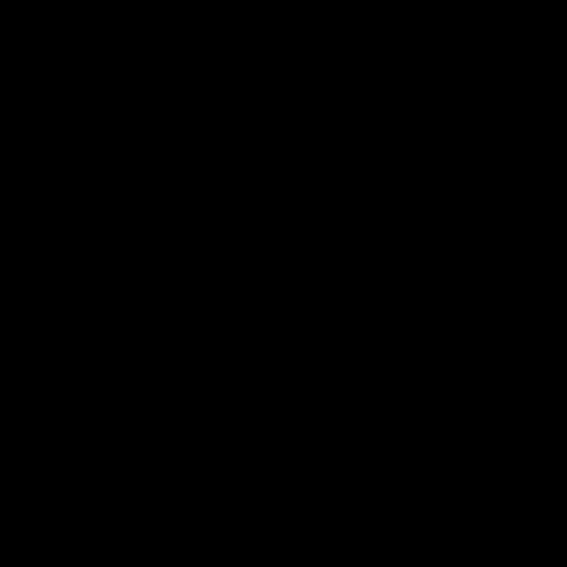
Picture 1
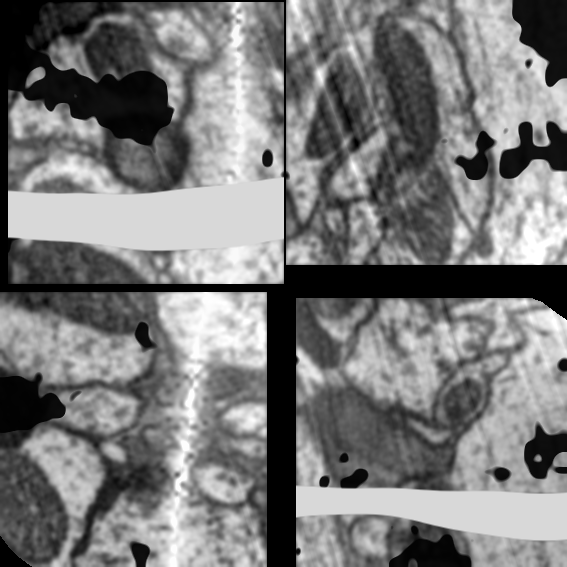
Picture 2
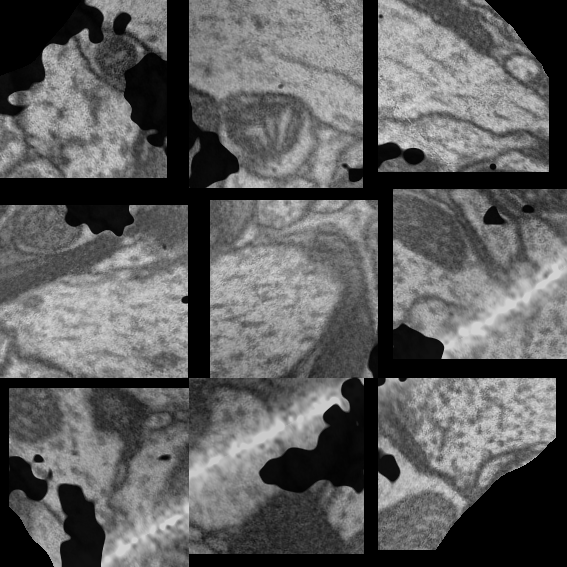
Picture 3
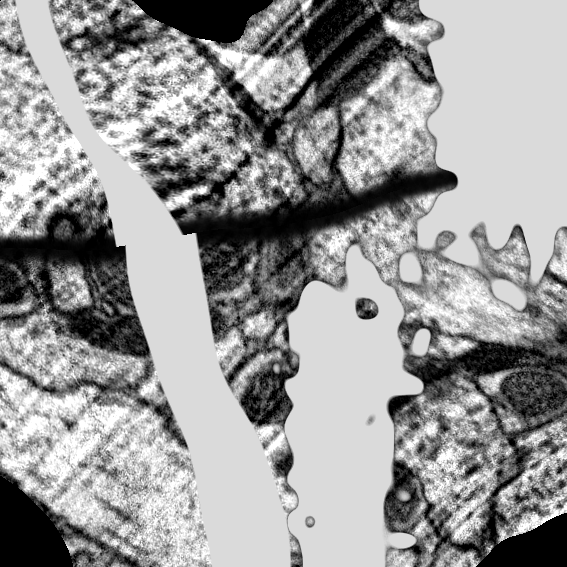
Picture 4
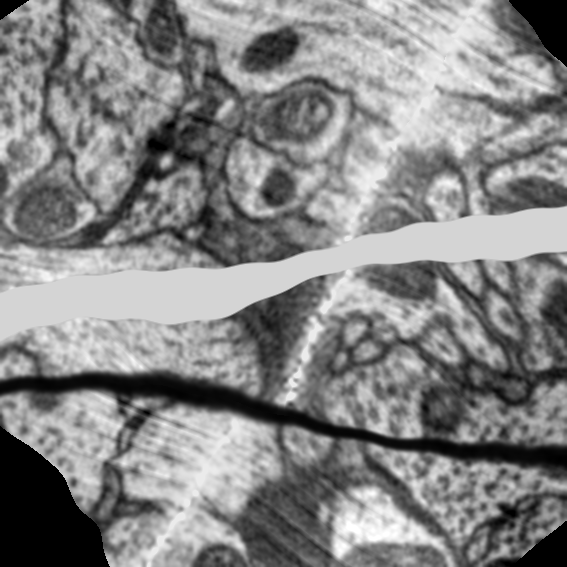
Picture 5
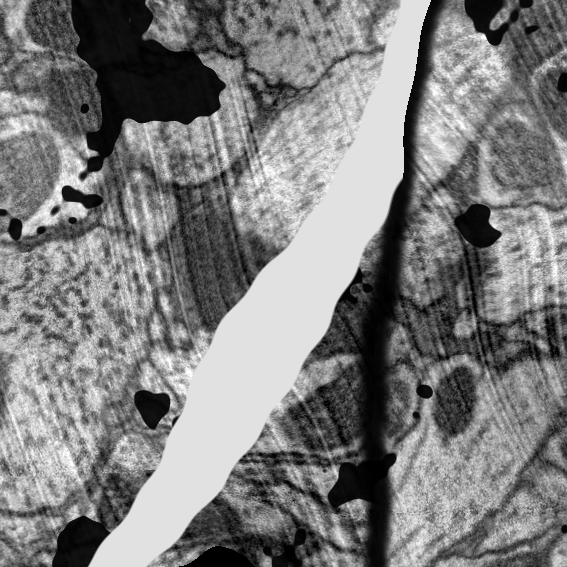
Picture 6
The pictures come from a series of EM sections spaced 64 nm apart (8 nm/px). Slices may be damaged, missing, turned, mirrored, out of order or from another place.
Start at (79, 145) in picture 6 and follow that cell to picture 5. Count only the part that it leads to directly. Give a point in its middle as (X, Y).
(322, 517)

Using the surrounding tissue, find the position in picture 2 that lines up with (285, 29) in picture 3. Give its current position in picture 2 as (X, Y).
(534, 555)

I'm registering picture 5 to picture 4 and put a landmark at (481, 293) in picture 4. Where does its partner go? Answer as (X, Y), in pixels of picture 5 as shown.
(97, 329)

